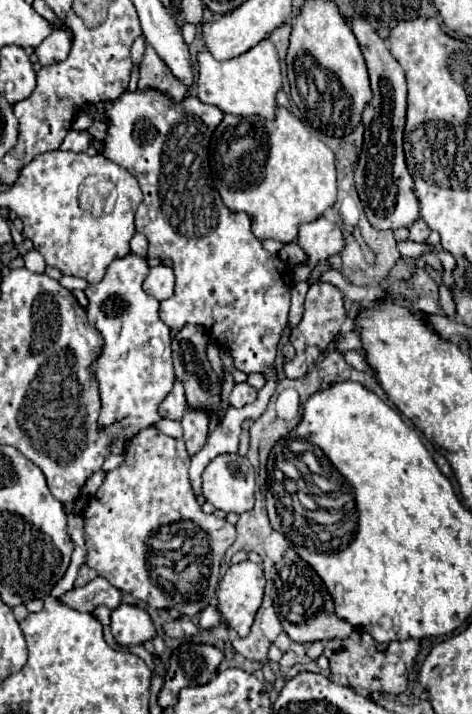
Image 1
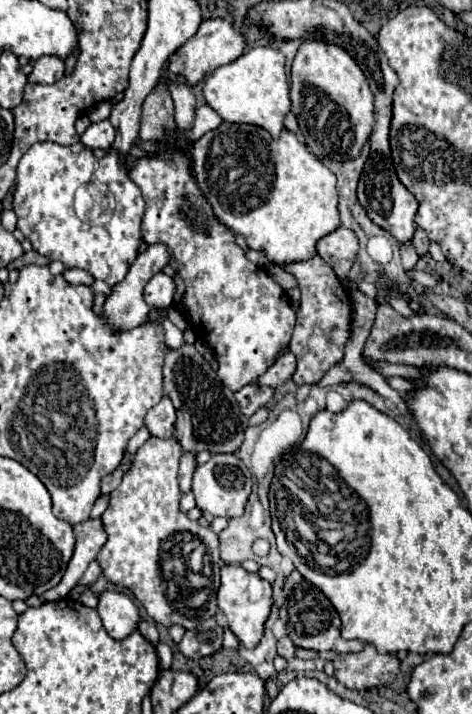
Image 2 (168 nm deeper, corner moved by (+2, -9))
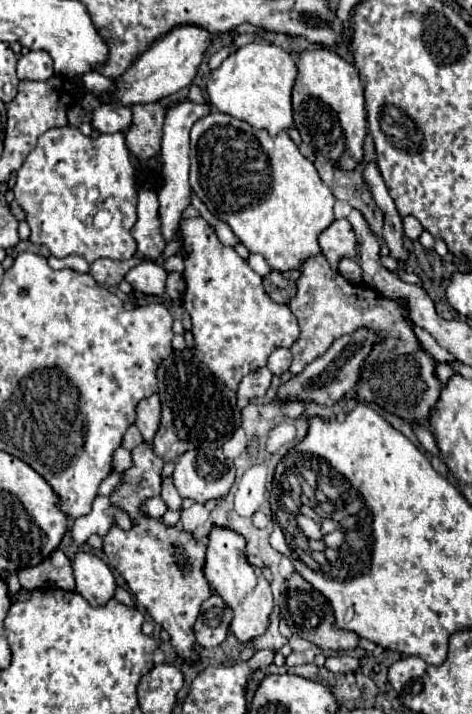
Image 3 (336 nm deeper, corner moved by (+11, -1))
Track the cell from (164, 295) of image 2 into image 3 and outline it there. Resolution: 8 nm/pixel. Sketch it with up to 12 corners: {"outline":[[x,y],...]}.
{"outline":[[145,261],[135,265],[125,281],[135,291],[161,297],[165,269]]}

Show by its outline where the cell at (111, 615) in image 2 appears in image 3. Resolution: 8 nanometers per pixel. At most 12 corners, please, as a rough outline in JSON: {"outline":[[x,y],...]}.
{"outline":[[77,551],[77,593],[91,605],[113,599],[115,579],[95,553]]}

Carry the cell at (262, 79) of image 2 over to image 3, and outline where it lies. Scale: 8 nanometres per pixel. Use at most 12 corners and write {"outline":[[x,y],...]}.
{"outline":[[249,43],[207,77],[209,103],[271,137],[293,127],[297,65]]}

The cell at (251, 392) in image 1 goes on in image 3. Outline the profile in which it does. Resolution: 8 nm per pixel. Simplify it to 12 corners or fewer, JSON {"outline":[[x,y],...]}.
{"outline":[[267,367],[243,377],[237,395],[263,397],[273,373]]}

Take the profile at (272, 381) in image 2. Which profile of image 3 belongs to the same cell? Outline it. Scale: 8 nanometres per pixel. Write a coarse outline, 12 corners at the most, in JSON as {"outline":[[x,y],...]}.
{"outline":[[275,349],[267,369],[281,375],[291,365],[289,349]]}

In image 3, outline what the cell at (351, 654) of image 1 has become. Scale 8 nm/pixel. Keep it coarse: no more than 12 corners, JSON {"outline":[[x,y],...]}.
{"outline":[[331,655],[325,667],[333,673],[353,673],[359,659],[351,655]]}

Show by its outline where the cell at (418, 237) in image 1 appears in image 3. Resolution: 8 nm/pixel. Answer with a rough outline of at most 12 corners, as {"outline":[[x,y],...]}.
{"outline":[[403,217],[405,235],[417,241],[423,227],[415,217]]}

